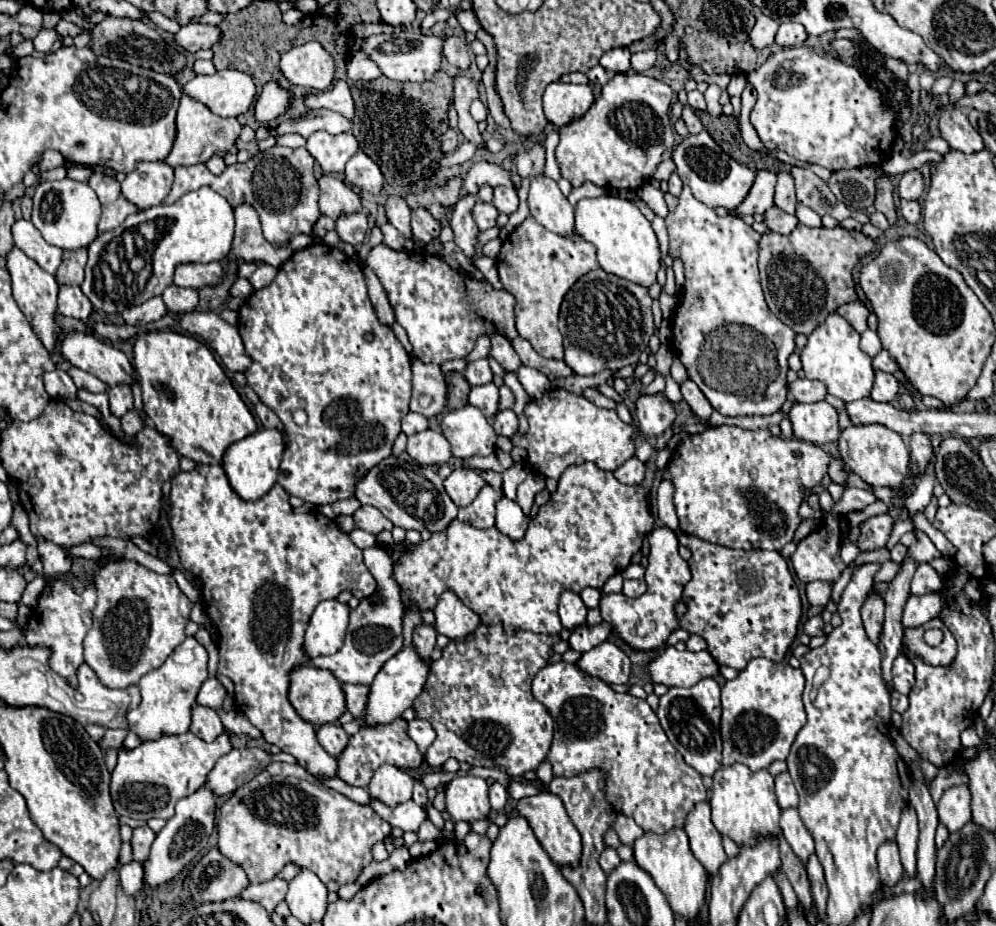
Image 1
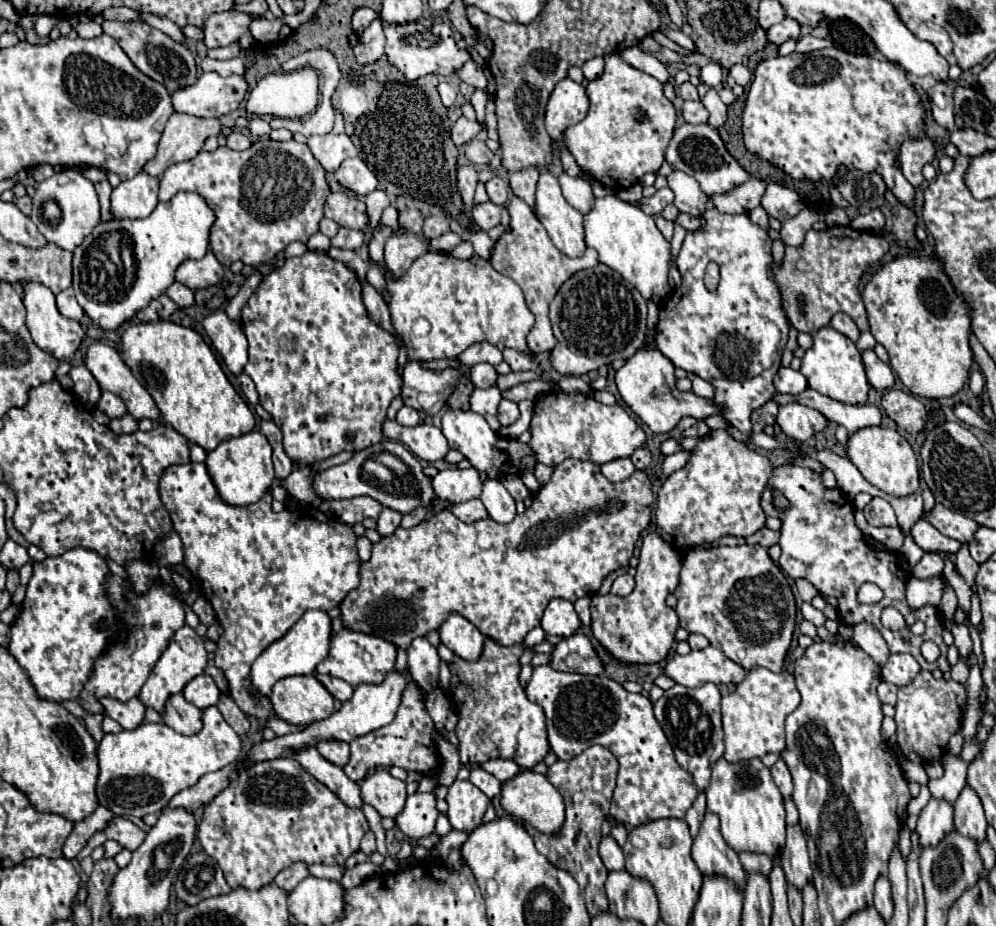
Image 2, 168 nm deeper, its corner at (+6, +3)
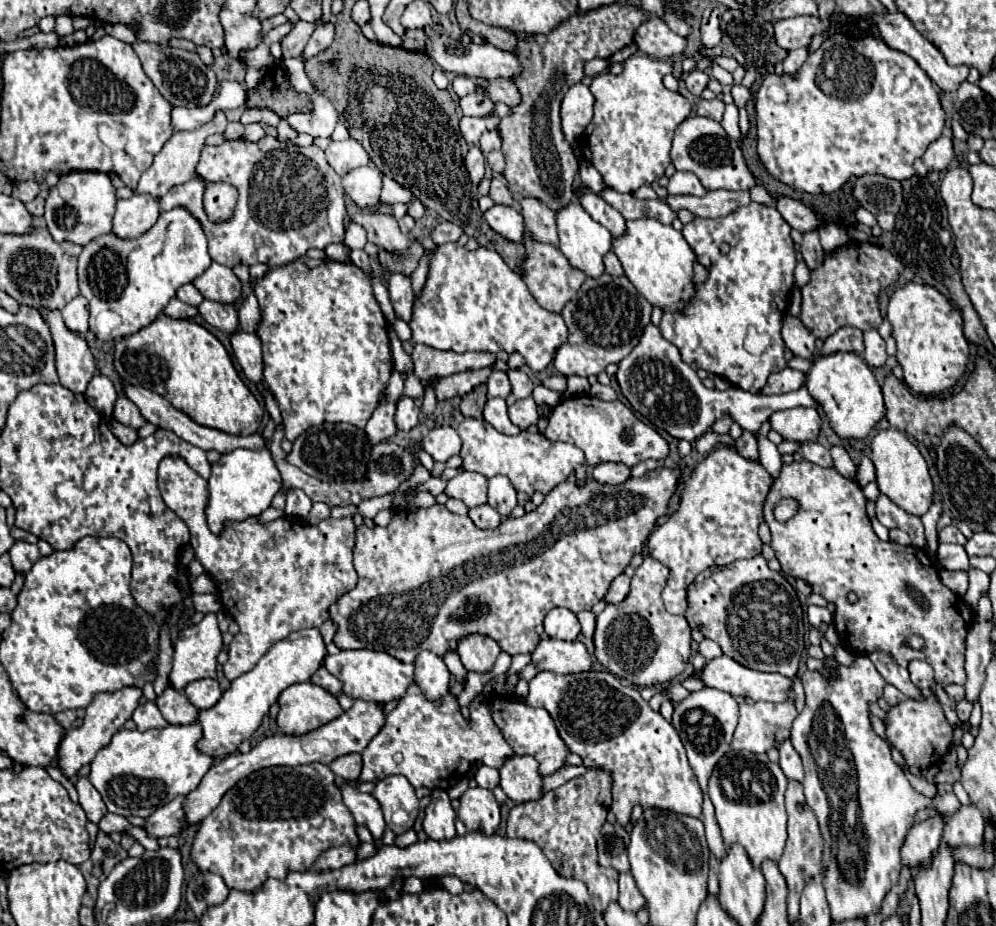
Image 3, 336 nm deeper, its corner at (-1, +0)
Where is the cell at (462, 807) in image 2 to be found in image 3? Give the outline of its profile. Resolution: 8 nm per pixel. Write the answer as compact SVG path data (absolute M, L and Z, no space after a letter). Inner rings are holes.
M480 786L468 788L460 796L460 808L456 814L468 832L482 830L484 834L494 834L500 824L500 806L494 794Z

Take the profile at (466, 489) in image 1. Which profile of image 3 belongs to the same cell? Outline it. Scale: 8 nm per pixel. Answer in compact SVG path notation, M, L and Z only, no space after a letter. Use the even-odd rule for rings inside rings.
M460 472L458 476L448 480L446 486L446 496L462 500L468 508L480 506L486 502L486 488L488 488L488 478L484 478L478 472Z

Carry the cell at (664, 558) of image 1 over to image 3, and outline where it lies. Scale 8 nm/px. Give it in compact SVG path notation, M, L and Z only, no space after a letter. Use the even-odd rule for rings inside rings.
M646 556L636 570L630 594L620 604L608 604L596 618L594 646L598 662L614 676L628 680L634 686L666 684L682 674L690 656L690 626L684 616L666 612L662 590L670 578L668 568L656 558Z

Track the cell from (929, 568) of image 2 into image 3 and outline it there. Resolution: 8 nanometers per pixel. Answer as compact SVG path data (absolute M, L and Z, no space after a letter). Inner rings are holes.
M940 544L938 556L936 556L936 566L940 570L968 570L970 568L968 554L958 544Z

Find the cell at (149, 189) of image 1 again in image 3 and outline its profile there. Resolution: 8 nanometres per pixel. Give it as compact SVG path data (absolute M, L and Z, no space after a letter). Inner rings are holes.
M136 194L128 200L116 202L112 232L120 238L138 238L150 230L160 214L158 200L148 194Z

